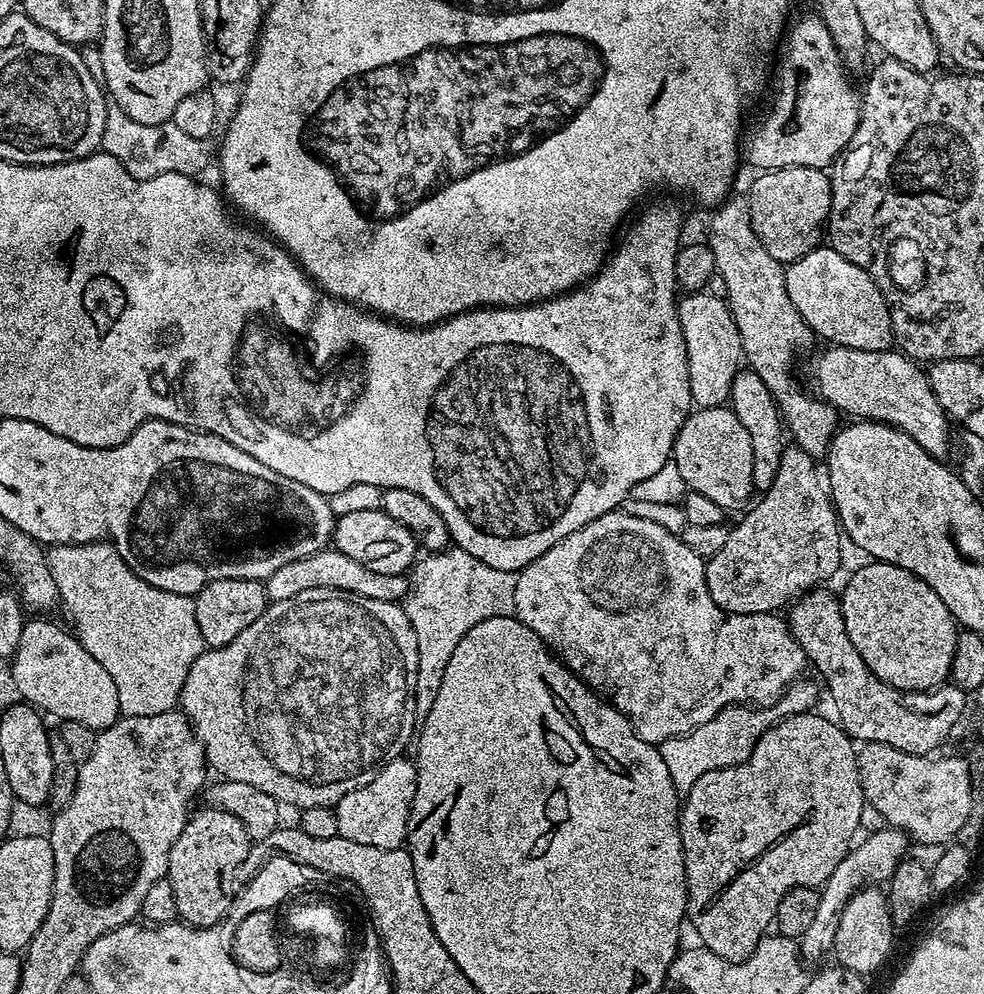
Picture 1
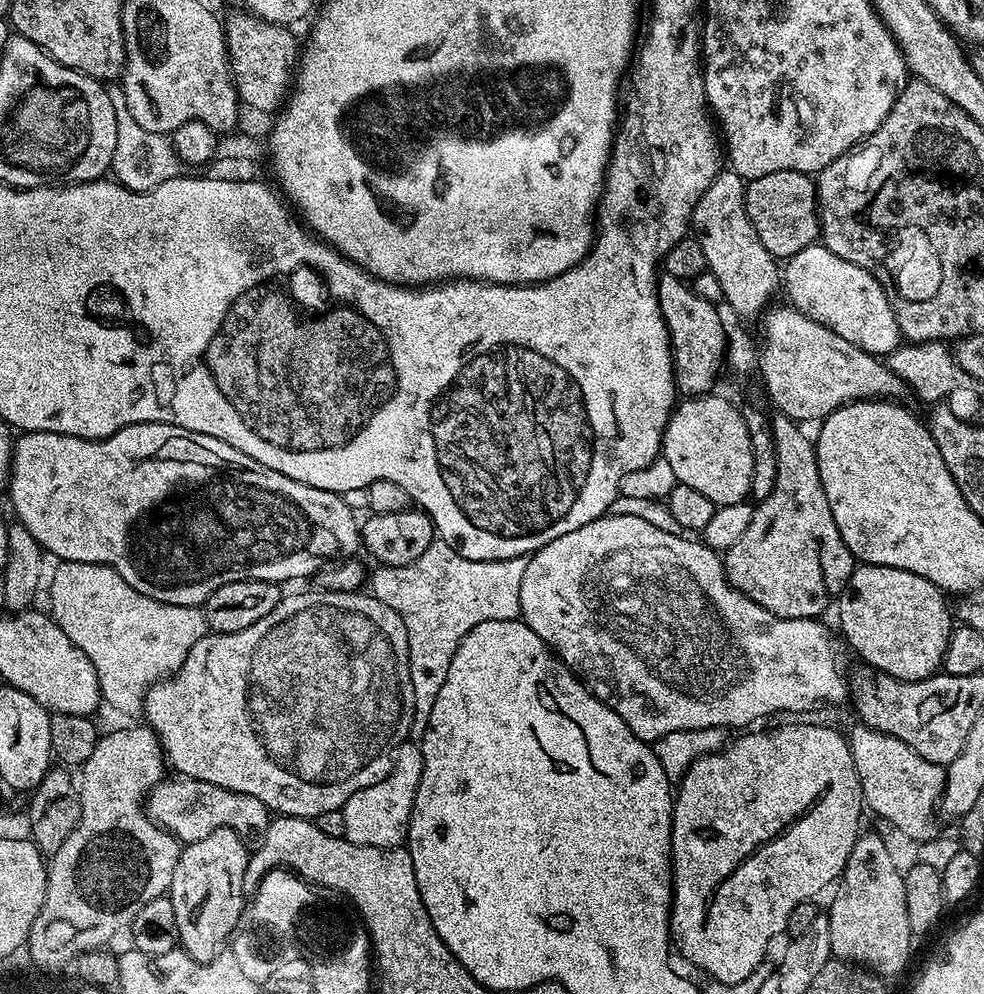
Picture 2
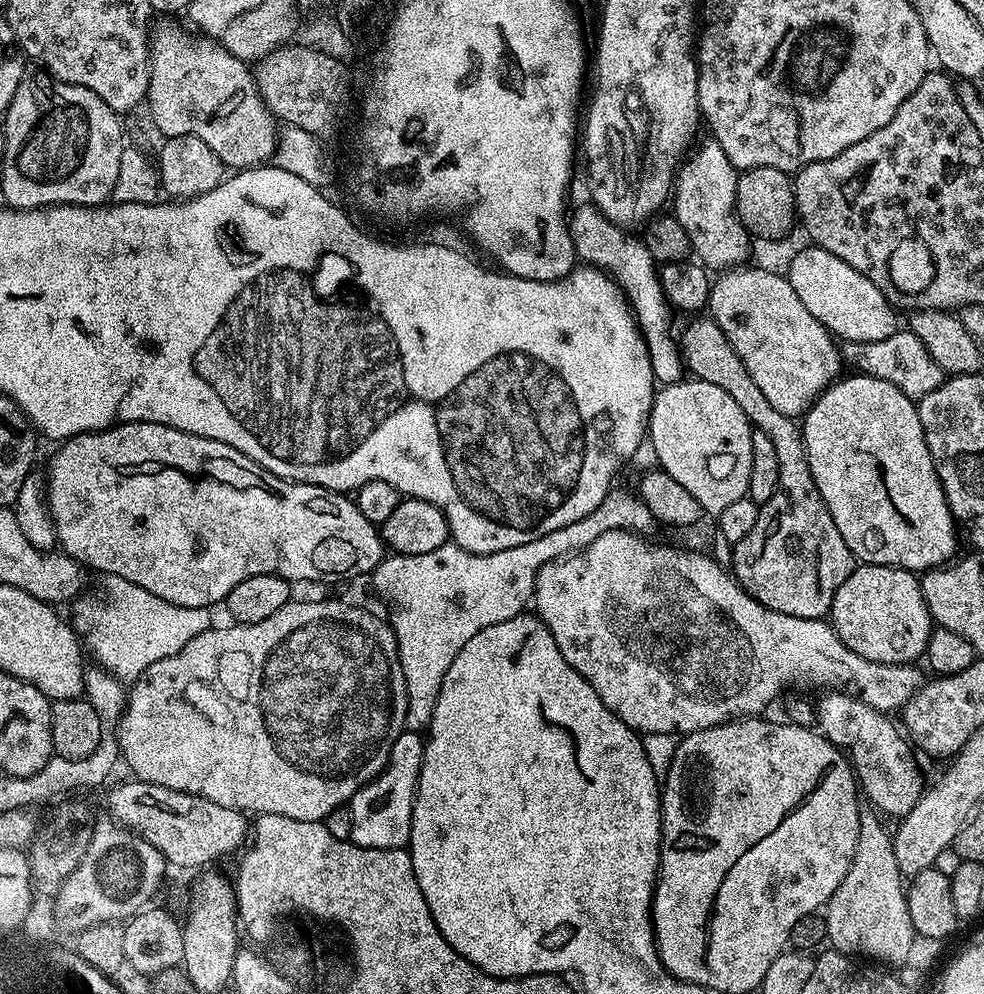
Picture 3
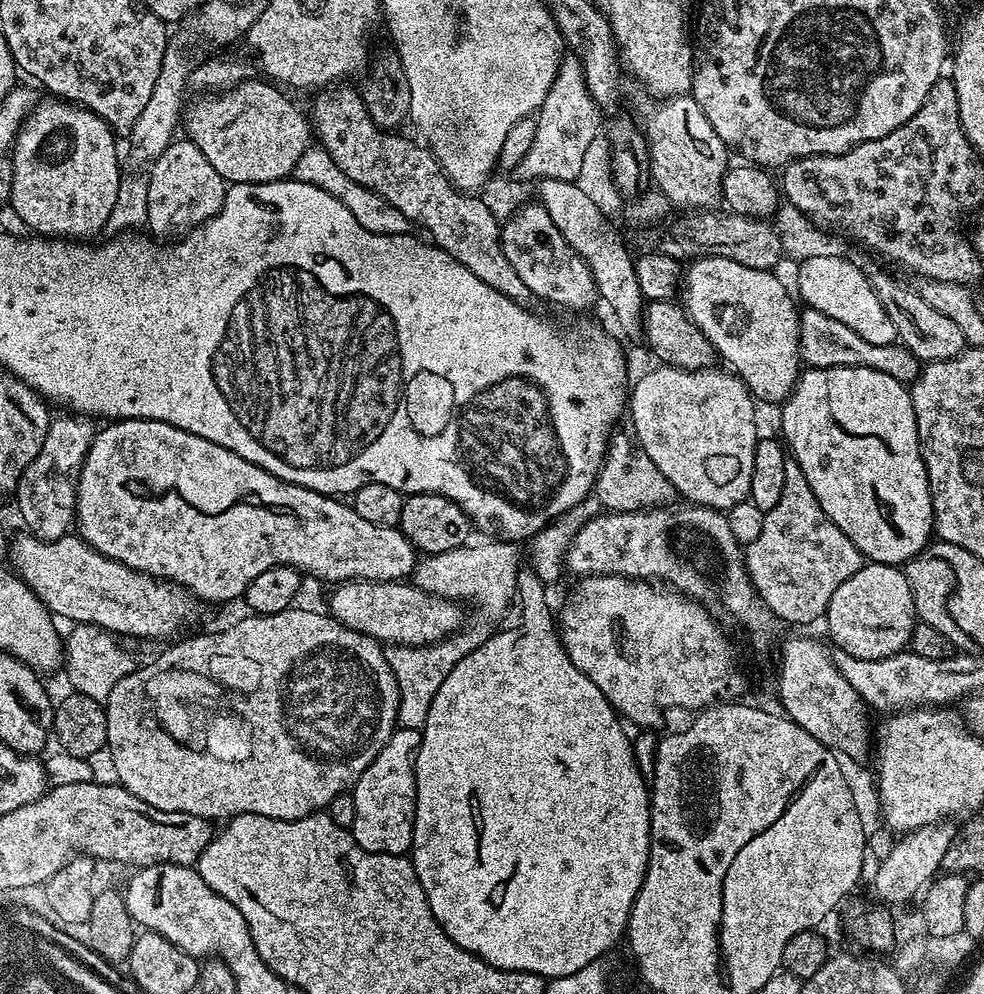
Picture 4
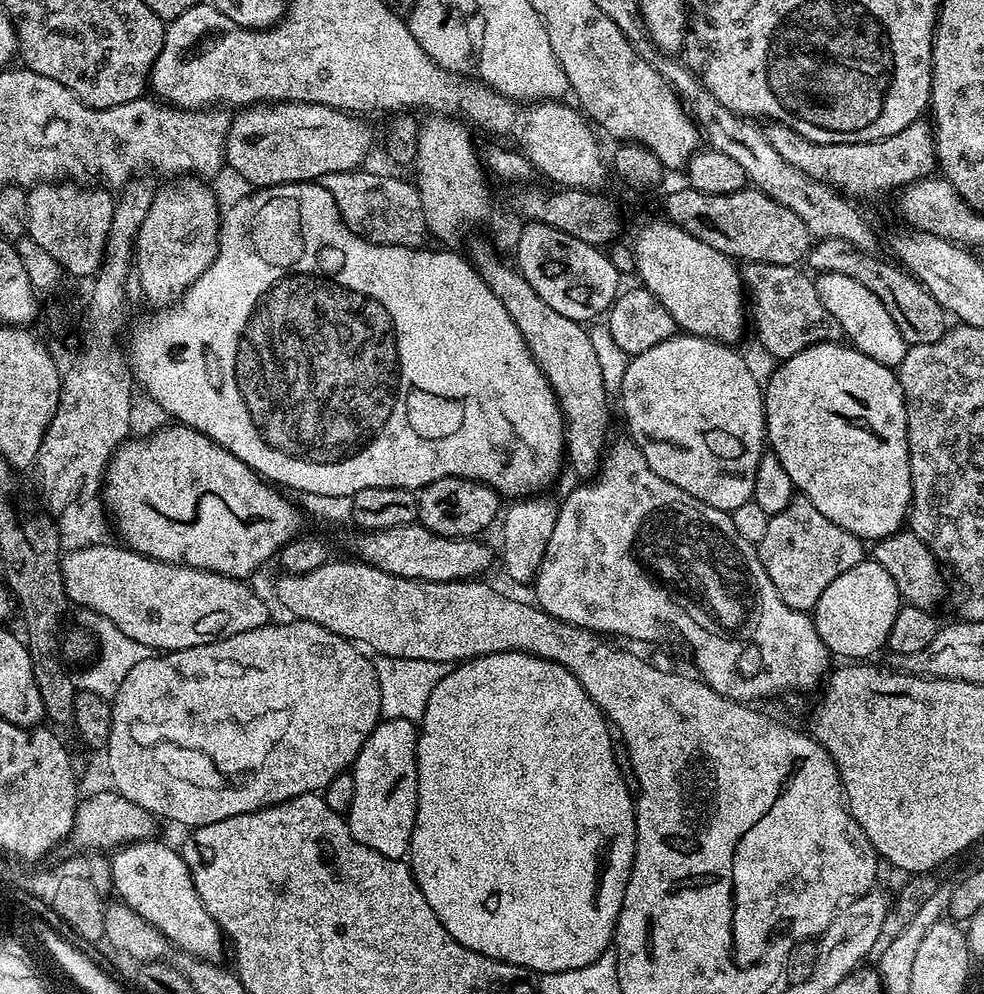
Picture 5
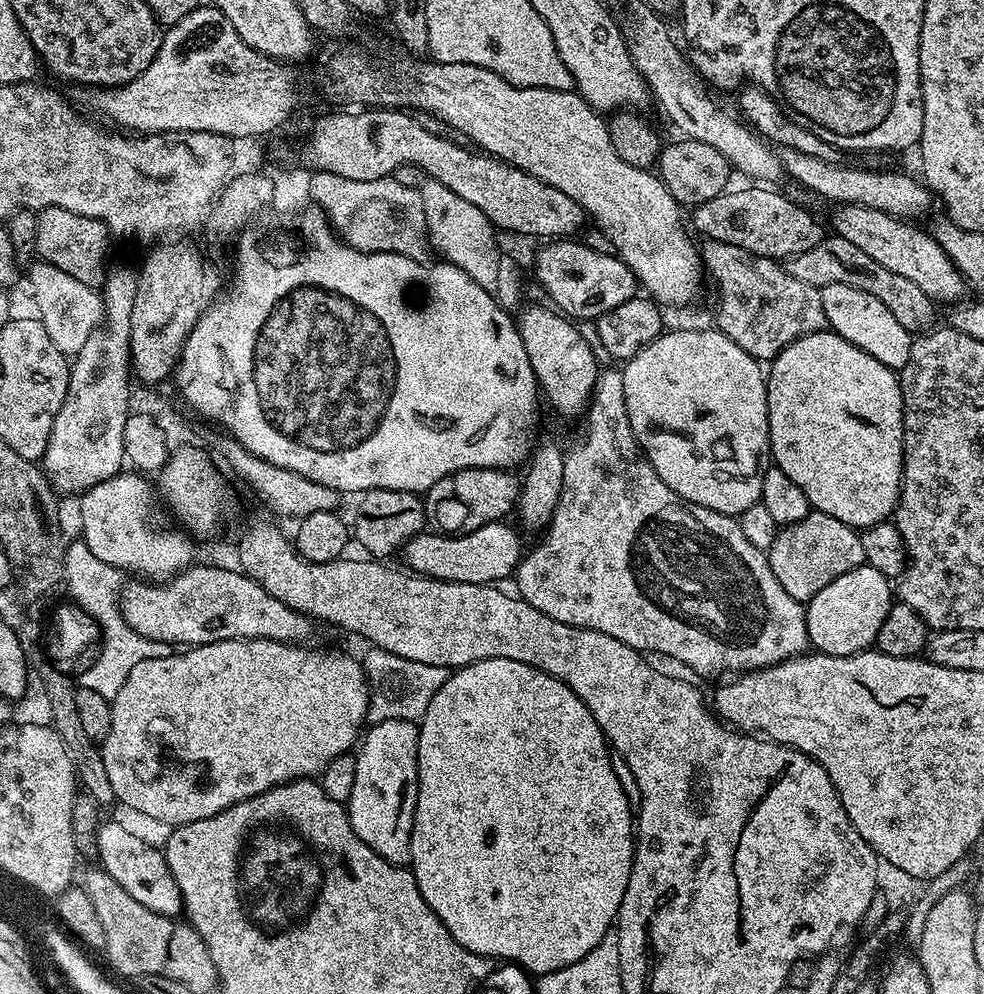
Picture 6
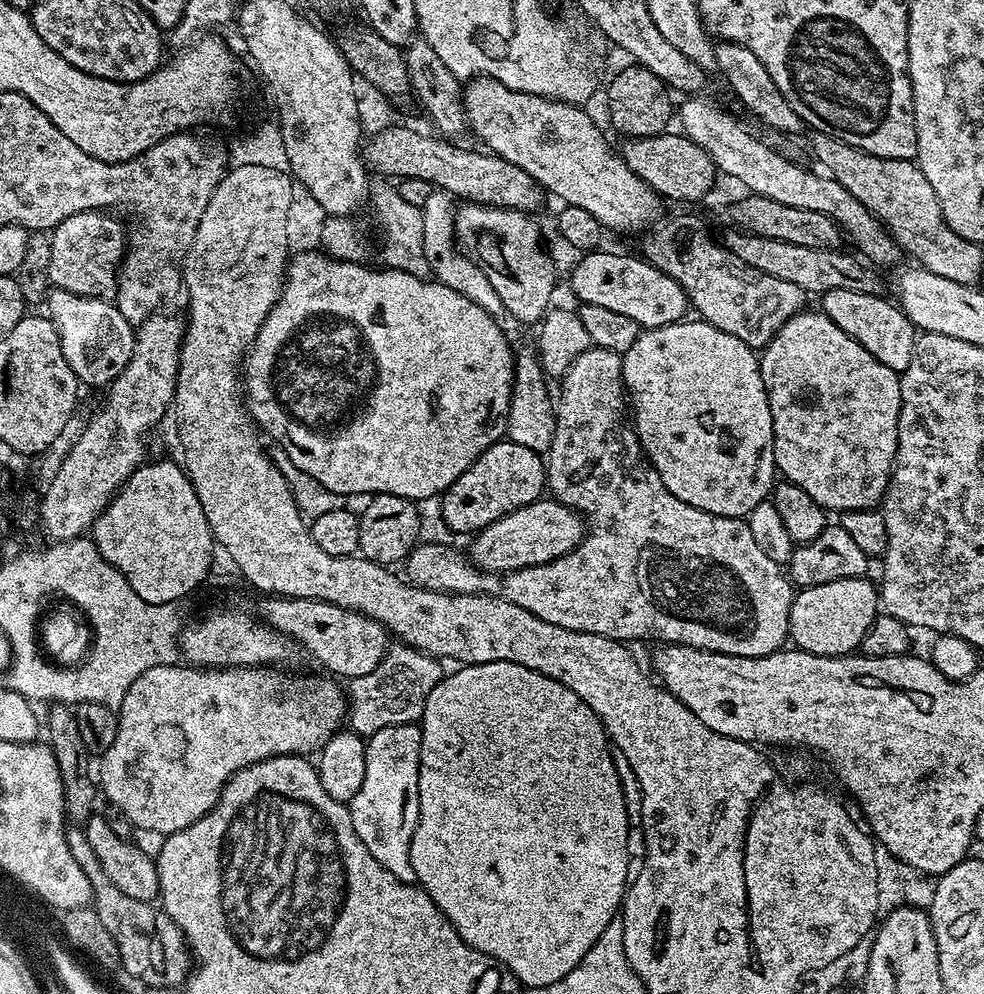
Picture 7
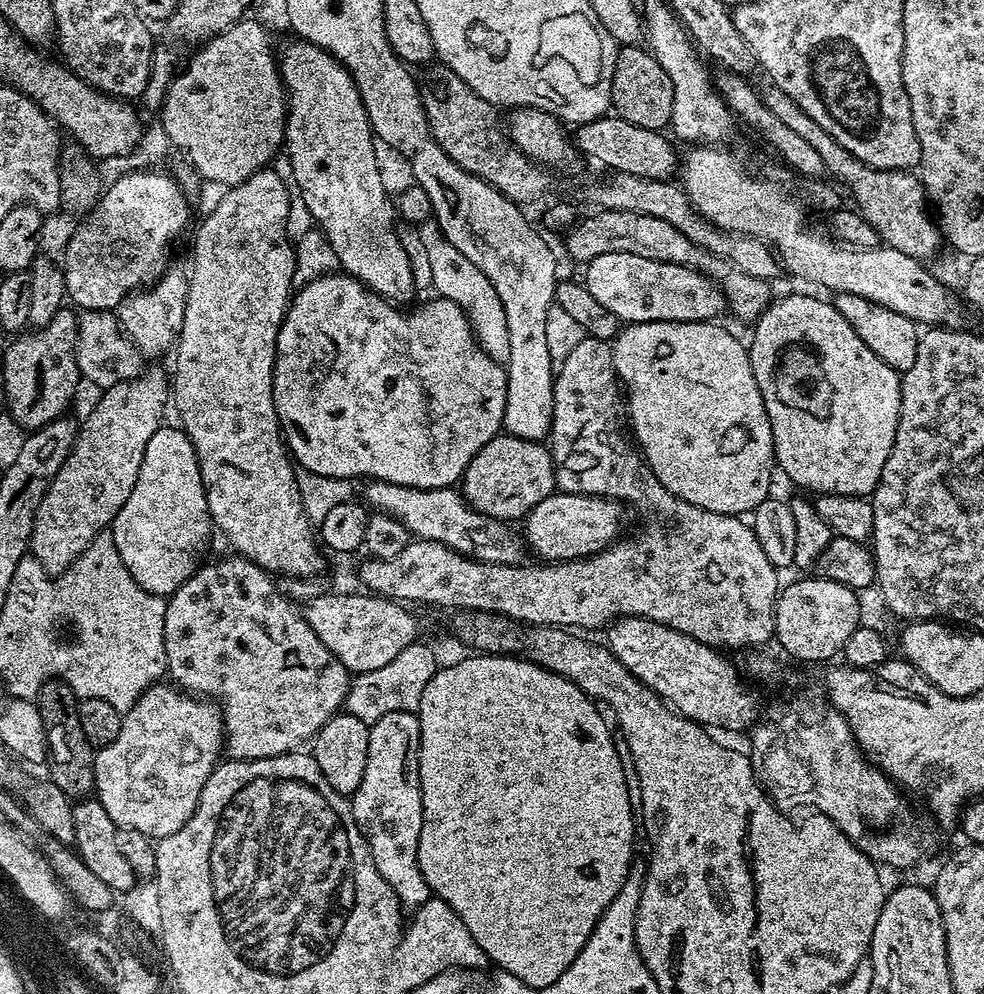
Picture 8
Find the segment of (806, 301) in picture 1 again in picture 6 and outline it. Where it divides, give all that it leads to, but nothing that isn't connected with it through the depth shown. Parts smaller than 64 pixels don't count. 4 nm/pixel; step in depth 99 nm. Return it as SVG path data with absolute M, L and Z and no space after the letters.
M831 284L820 289L820 297L822 310L826 310L828 328L837 336L849 340L888 368L901 370L906 366L914 341L913 333L908 332L906 326L902 326L898 318L890 314L890 310L886 310L886 306L882 306L874 294L866 294L866 290L854 290L854 286Z

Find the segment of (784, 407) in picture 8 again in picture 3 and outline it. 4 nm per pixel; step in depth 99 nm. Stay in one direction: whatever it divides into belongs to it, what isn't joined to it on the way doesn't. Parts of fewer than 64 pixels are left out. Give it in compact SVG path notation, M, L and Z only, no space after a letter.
M859 374L846 376L837 379L836 383L830 385L808 407L807 412L802 417L802 431L806 446L806 458L810 462L810 474L814 474L818 494L822 494L822 502L826 502L826 510L830 510L830 518L834 518L834 526L838 526L838 534L842 534L842 542L846 542L846 546L850 546L852 555L856 557L857 561L865 564L885 564L891 568L904 568L907 572L923 574L929 568L938 568L949 563L957 555L956 534L958 535L958 525L952 517L946 494L943 493L939 476L932 464L930 450L927 448L922 424L919 421L917 401L912 400L906 394L902 394L902 390L896 384L882 382L882 378L870 378Z

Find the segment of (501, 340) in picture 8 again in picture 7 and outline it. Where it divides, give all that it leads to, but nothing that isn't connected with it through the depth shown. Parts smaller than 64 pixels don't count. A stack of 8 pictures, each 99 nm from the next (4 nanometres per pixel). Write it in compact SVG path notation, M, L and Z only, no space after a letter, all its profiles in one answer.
M434 190L424 203L422 221L423 249L429 262L431 275L441 284L450 286L450 290L458 290L458 294L482 306L482 310L486 310L486 314L490 314L495 320L507 321L508 311L506 306L502 306L502 298L498 298L494 286L490 286L490 278L486 278L486 274L482 274L482 270L475 262L460 251L460 245L456 242L456 214L453 197Z

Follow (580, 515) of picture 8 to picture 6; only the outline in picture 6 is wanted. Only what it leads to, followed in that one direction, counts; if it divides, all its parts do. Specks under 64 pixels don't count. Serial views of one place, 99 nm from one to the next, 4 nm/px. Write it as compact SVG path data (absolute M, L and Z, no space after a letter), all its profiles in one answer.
M497 522L463 534L437 534L425 530L420 535L405 540L403 552L404 560L409 564L407 567L415 575L427 576L433 580L495 585L500 582L496 580L504 580L507 576L509 579L515 573L526 547L508 522Z

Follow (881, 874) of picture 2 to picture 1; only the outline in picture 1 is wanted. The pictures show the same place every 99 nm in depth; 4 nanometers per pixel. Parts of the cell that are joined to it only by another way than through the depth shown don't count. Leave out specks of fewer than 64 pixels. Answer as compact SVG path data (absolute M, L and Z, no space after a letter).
M877 887L864 888L848 900L839 919L833 955L841 967L856 974L869 976L882 967L894 944L895 925L889 914L887 895Z

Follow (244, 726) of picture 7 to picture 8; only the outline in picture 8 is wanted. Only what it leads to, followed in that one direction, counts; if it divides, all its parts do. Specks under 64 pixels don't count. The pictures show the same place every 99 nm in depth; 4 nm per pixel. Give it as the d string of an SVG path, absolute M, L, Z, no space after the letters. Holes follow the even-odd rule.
M157 682L140 695L138 702L134 702L132 708L123 713L118 738L114 738L114 742L110 742L110 746L99 749L95 753L95 799L99 800L106 810L106 814L110 814L110 818L115 822L117 828L127 828L138 835L149 838L174 834L178 830L182 830L182 826L186 826L186 822L194 814L210 774L217 764L221 763L222 749L225 744L226 733L222 712L215 703L205 702L191 694L185 694L171 683ZM162 736L208 736L208 738L212 738L210 742L214 742L214 746L210 748L210 752L206 752L206 756L202 756L202 754L198 756L198 752L194 752L192 748L190 748L190 752L186 752L186 746L184 746L186 740L182 738L182 750L178 748L178 758L176 758L174 742L170 742L170 746L168 746L166 738L162 738Z

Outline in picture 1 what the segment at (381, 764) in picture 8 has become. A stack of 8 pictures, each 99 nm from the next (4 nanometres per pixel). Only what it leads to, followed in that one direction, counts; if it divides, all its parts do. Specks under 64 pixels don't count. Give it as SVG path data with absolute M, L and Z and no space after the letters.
M407 755L394 758L382 771L366 786L358 786L358 790L350 790L350 794L343 796L334 805L338 818L338 836L346 838L350 842L362 842L362 846L378 846L378 850L394 850L405 847L408 838L408 823L410 822L410 810L416 793L416 766Z

